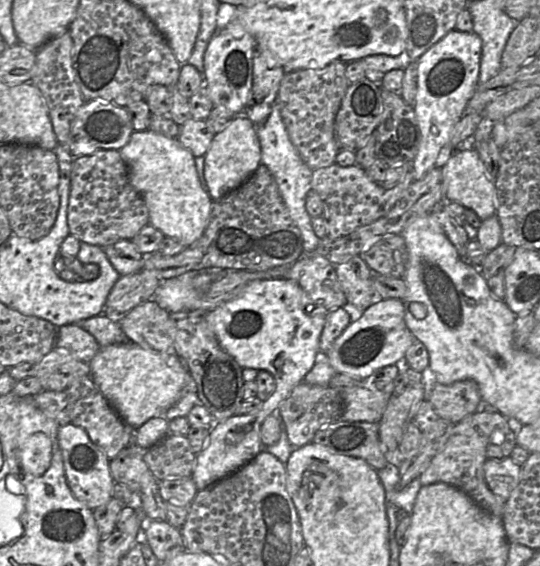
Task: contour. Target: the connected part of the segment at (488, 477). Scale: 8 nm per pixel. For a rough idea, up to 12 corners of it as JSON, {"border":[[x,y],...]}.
{"border":[[510,456],[487,459],[489,489],[507,501],[521,466]]}

